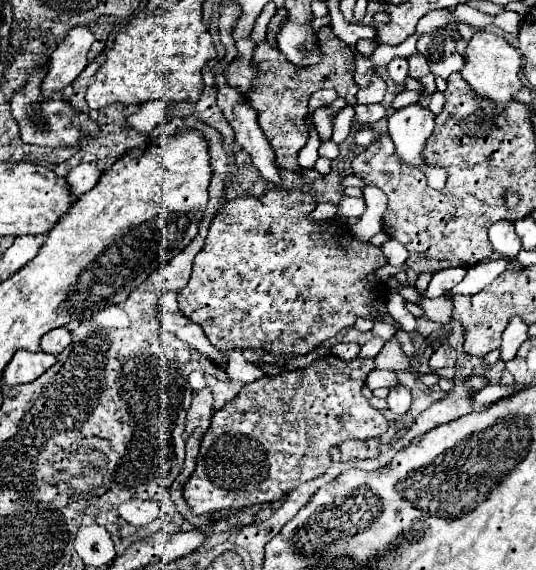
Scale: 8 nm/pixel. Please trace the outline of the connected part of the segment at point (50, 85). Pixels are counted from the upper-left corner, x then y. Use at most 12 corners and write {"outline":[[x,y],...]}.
{"outline":[[74,28],[48,60],[42,96],[48,100],[84,70],[94,42]]}

